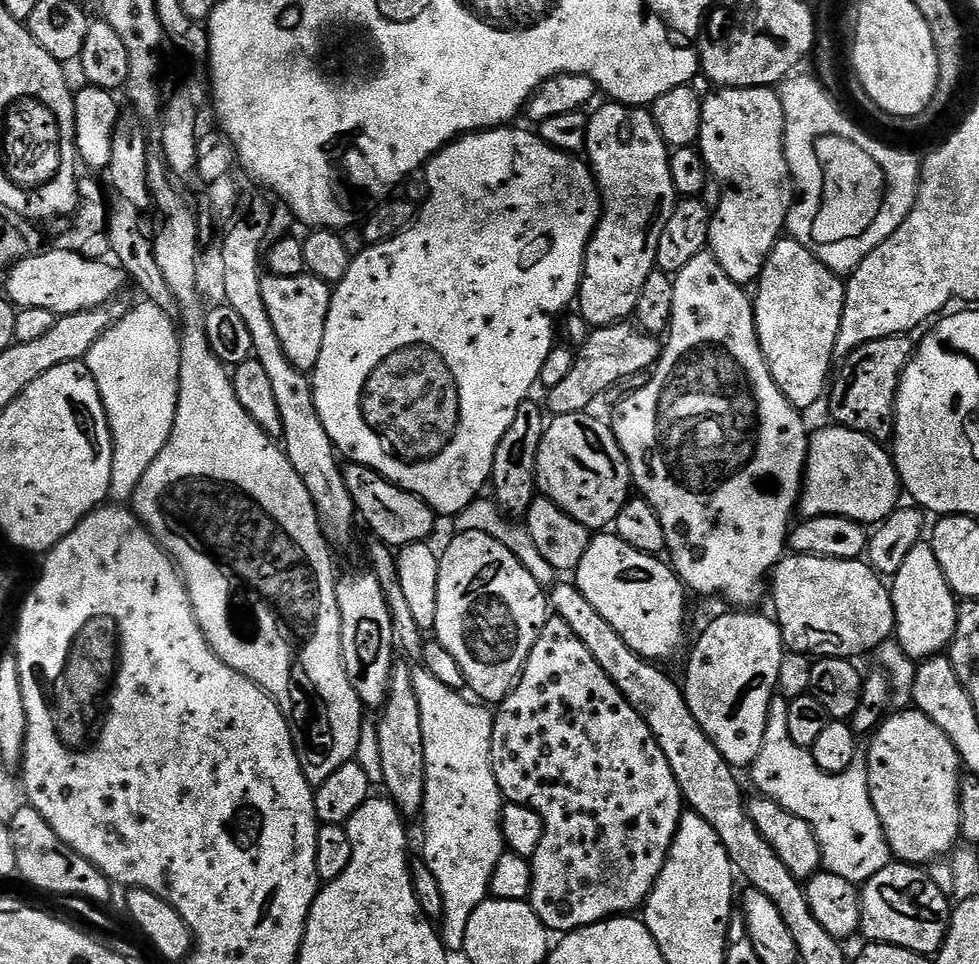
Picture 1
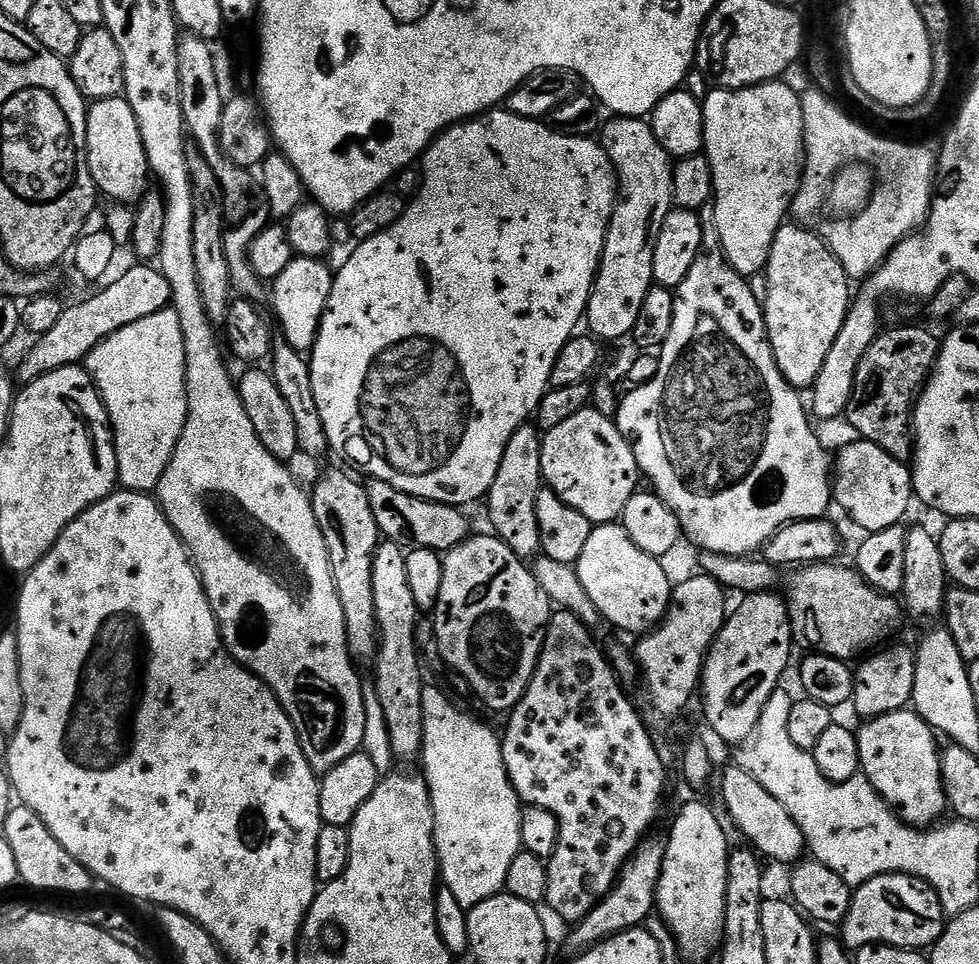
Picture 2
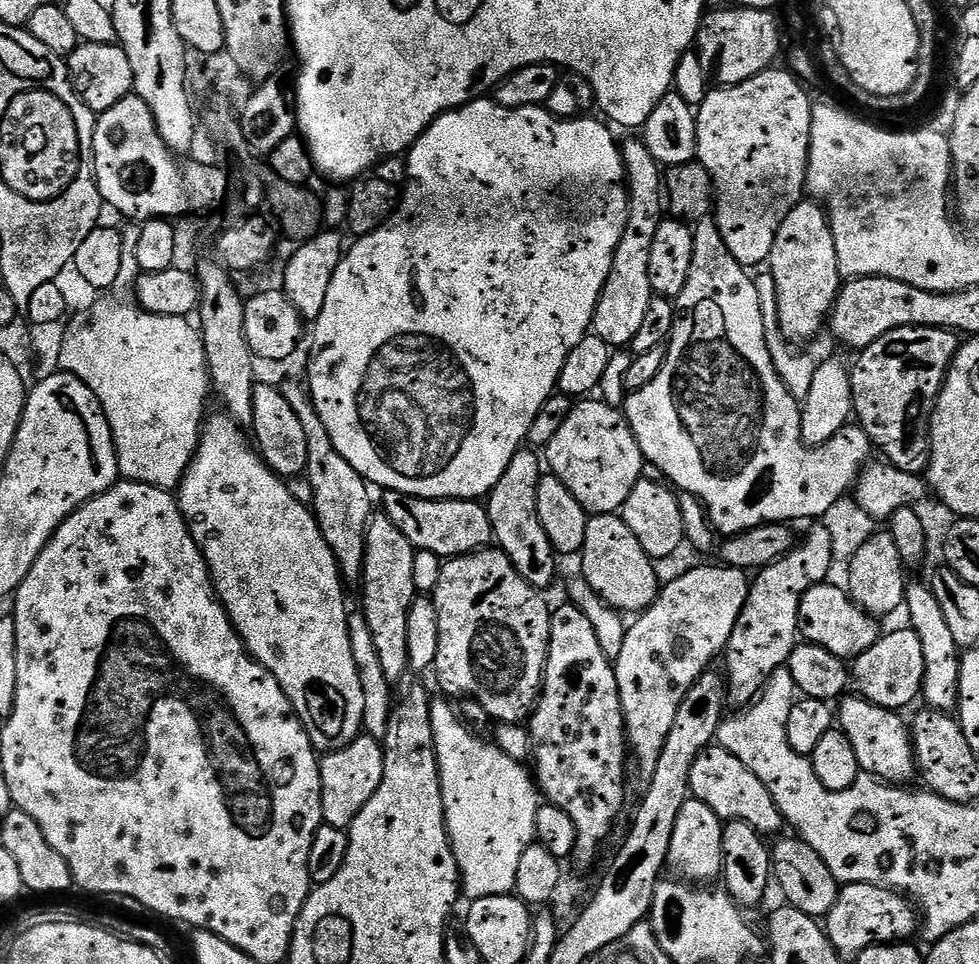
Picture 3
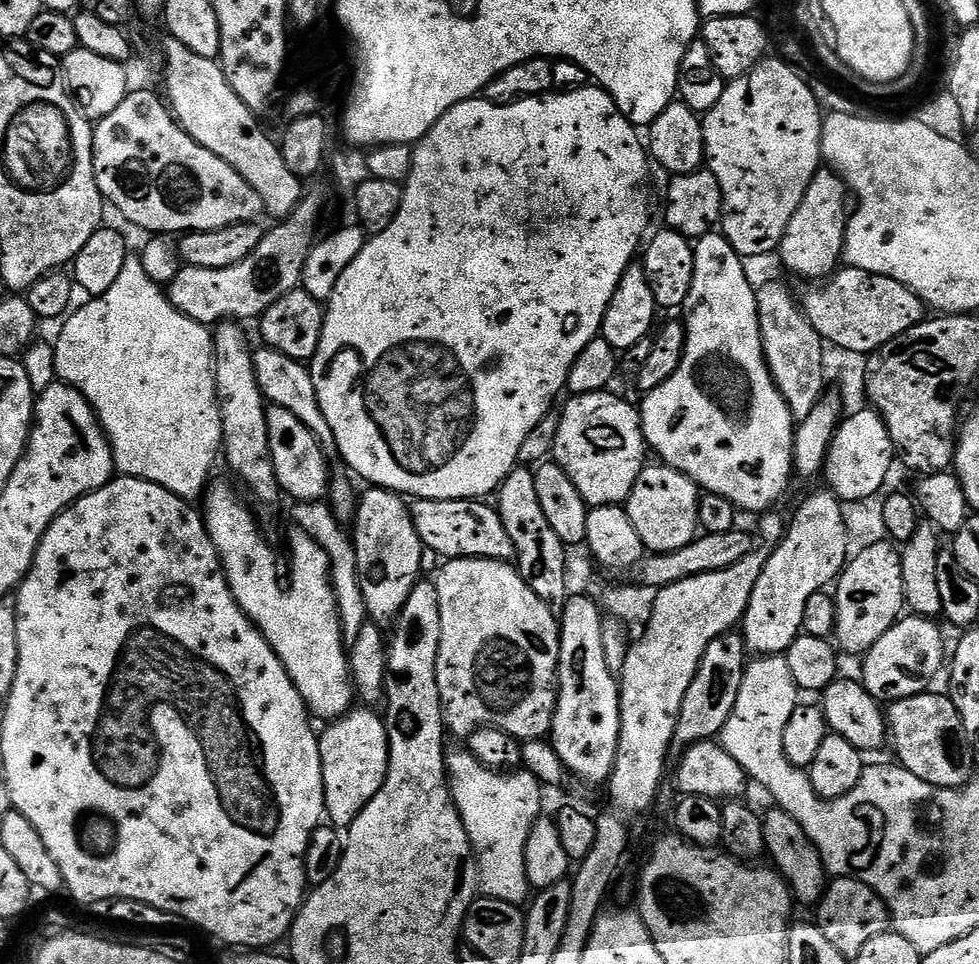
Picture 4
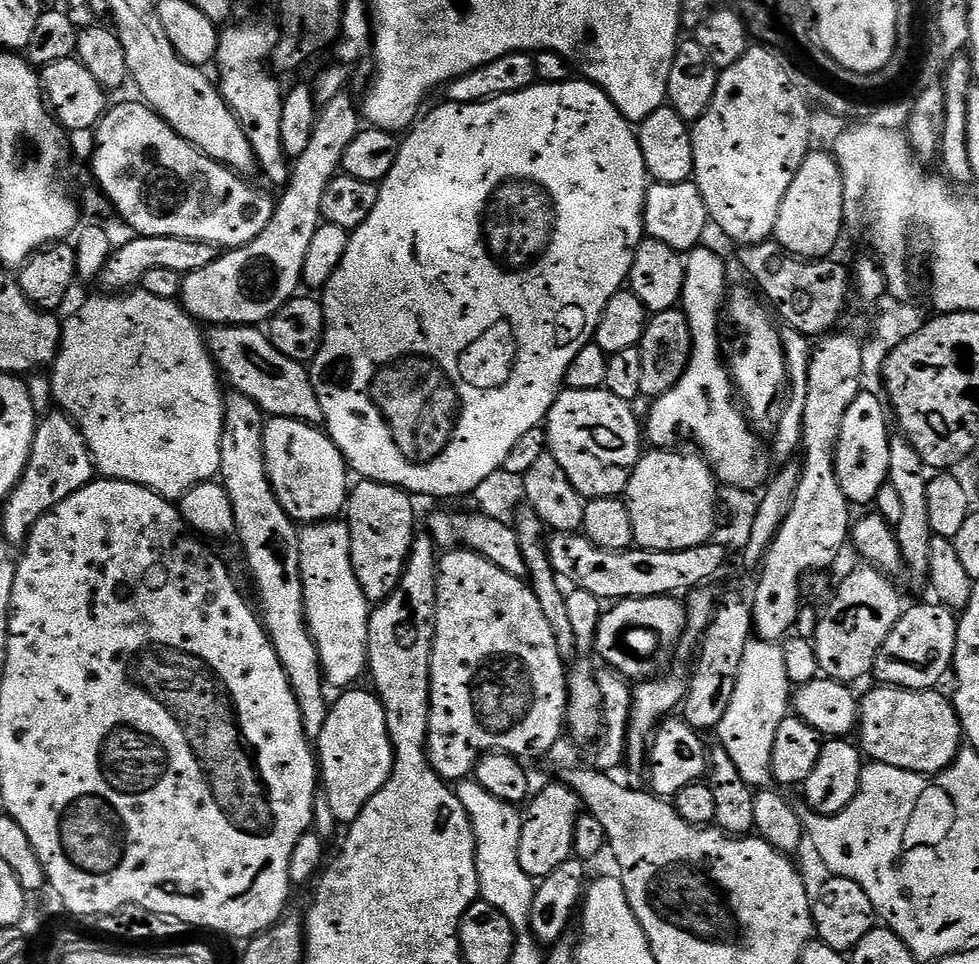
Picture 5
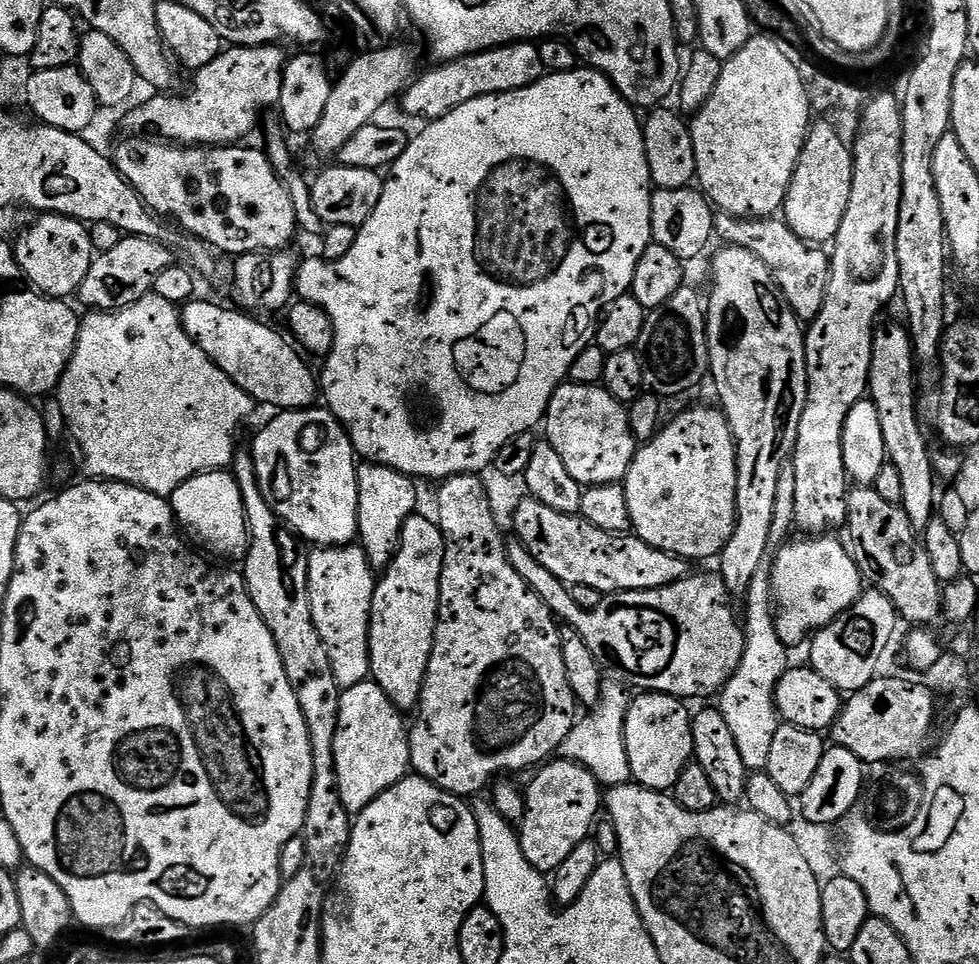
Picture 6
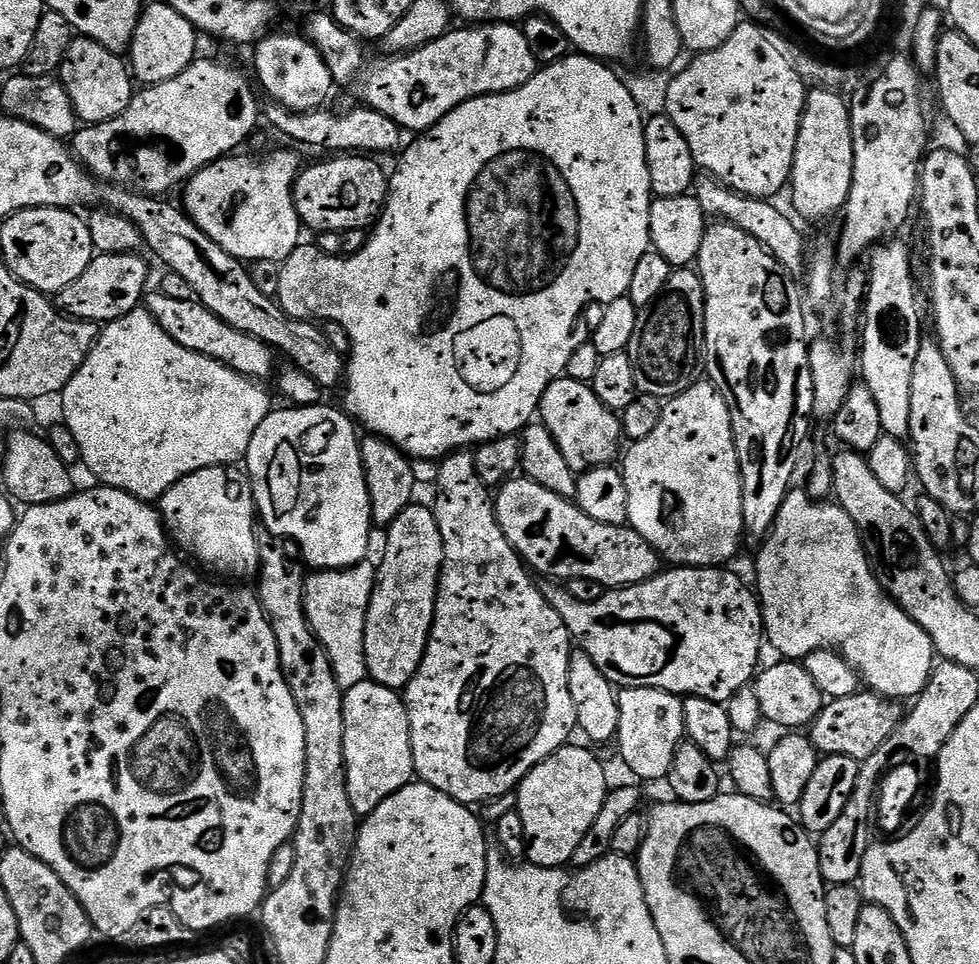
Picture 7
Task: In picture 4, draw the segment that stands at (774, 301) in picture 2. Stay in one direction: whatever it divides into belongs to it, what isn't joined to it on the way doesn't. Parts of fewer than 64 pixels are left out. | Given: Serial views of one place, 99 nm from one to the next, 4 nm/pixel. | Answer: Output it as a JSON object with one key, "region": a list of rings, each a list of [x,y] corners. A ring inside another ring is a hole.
{"region":[[[827,166],[821,167],[820,171],[816,173],[816,176],[810,182],[810,186],[806,190],[806,194],[802,198],[802,202],[798,206],[798,210],[794,210],[794,218],[790,218],[790,226],[786,226],[786,234],[784,235],[784,237],[782,238],[782,242],[780,243],[778,249],[778,257],[780,256],[781,262],[784,263],[785,266],[788,267],[794,275],[801,276],[802,279],[808,280],[804,282],[823,281],[825,278],[831,276],[833,272],[837,271],[838,265],[841,263],[842,257],[844,255],[844,230],[846,227],[846,208],[844,212],[844,196],[846,200],[846,185],[844,181],[841,180],[840,177],[837,176],[831,168]]]}

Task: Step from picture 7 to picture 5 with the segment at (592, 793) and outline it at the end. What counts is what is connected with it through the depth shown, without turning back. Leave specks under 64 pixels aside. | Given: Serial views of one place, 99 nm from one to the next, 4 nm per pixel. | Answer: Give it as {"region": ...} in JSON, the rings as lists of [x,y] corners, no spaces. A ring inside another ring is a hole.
{"region":[[[548,784],[538,792],[527,801],[518,842],[518,862],[522,862],[522,870],[526,870],[526,874],[533,878],[554,874],[554,870],[558,870],[562,862],[573,859],[574,826],[582,814],[580,799],[568,789],[567,784]]]}

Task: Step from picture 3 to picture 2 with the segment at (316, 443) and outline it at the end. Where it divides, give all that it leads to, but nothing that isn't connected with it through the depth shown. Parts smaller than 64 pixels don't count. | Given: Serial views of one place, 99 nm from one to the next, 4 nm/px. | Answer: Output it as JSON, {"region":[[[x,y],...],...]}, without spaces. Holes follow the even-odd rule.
{"region":[[[343,467],[332,468],[320,476],[316,489],[311,489],[314,518],[322,530],[326,542],[326,554],[330,558],[330,574],[334,578],[334,590],[338,590],[338,602],[342,602],[342,614],[346,614],[346,638],[348,653],[353,661],[375,661],[380,648],[380,631],[374,614],[374,582],[372,558],[376,545],[382,537],[370,510],[368,491],[352,476],[343,472]]]}

